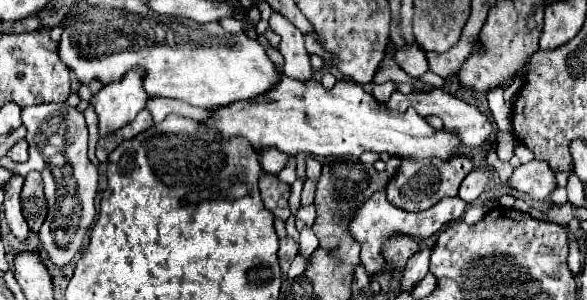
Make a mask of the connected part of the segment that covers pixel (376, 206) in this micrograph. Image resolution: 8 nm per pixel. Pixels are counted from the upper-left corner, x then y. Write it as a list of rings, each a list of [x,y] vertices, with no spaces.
[[[382,190],[382,192],[376,192],[370,200],[366,200],[362,204],[358,214],[352,218],[352,226],[348,226],[348,228],[350,228],[350,234],[360,242],[361,264],[366,266],[368,274],[372,276],[372,274],[376,274],[376,272],[380,272],[384,268],[384,258],[380,254],[380,246],[388,236],[392,236],[392,234],[408,234],[408,236],[416,238],[418,242],[422,242],[422,240],[430,238],[432,234],[436,234],[438,230],[442,230],[446,224],[460,220],[464,210],[466,210],[466,202],[460,200],[458,196],[454,196],[454,198],[440,200],[438,204],[434,204],[432,208],[428,208],[424,212],[404,212],[404,210],[392,206],[386,200],[386,192]]]

